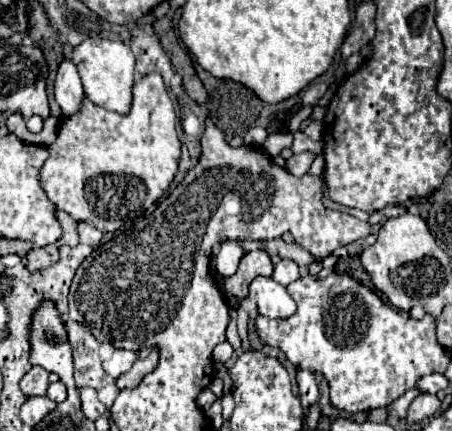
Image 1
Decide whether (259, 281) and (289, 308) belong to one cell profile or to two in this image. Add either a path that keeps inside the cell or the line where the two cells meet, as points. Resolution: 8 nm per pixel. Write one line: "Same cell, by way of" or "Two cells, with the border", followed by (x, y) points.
Same cell, by way of (288, 308)

